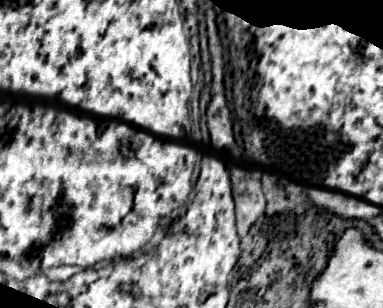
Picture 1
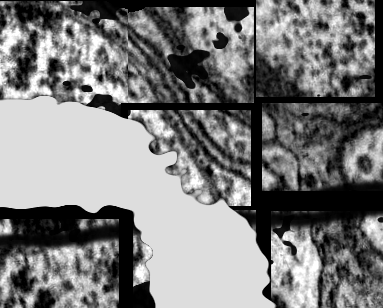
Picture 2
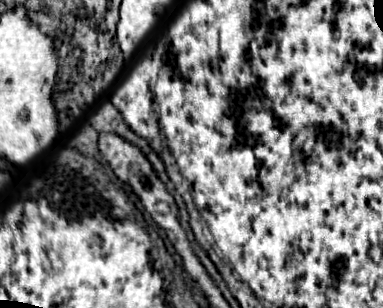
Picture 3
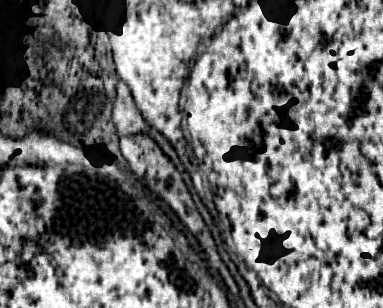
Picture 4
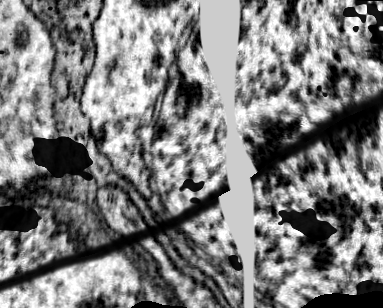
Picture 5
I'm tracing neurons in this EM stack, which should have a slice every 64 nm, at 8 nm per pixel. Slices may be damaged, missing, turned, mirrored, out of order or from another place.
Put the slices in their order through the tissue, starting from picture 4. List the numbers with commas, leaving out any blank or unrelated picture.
4, 1, 3, 2, 5

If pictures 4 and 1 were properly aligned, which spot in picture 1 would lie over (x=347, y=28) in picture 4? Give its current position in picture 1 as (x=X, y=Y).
(x=2, y=200)

